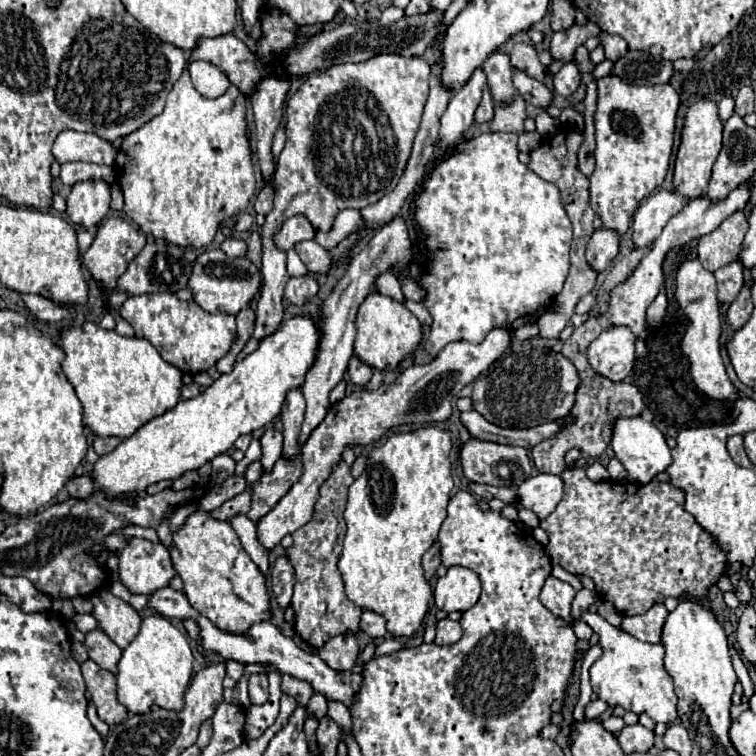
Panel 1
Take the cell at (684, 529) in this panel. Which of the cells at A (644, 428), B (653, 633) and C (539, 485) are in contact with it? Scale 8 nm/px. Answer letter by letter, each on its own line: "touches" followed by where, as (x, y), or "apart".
A: touches (640, 483)
B: touches (644, 611)
C: touches (559, 500)

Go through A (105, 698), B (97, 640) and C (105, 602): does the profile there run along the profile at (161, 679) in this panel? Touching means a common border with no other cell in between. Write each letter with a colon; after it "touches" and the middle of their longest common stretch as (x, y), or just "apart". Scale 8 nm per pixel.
A: touches (117, 696)
B: touches (117, 662)
C: touches (137, 634)

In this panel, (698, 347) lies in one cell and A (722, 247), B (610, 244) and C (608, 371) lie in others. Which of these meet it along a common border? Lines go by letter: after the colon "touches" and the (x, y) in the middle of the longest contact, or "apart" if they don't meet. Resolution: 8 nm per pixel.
A: touches (702, 265)
B: apart
C: apart

